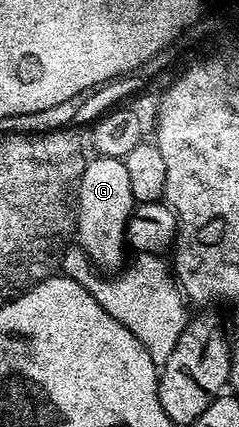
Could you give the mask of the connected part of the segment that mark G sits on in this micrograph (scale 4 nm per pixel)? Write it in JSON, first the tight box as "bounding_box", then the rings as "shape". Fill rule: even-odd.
{"bounding_box":[75,156,137,275],"shape":[[[92,156],[83,166],[79,192],[75,203],[75,231],[78,248],[86,253],[96,270],[111,275],[124,268],[123,249],[127,236],[127,221],[137,202],[129,191],[129,173],[118,157]]]}

